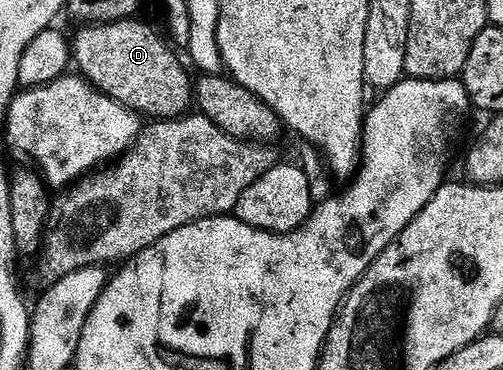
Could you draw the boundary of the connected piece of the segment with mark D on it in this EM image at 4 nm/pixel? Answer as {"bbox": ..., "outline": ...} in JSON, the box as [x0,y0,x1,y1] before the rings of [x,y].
{"bbox":[70,18,194,119],"outline":[[[139,18],[120,19],[116,23],[94,23],[81,26],[80,32],[70,43],[70,55],[80,66],[79,74],[87,79],[93,87],[99,88],[111,96],[116,102],[124,104],[127,108],[146,109],[161,114],[161,118],[175,119],[183,116],[194,103],[194,79],[188,76],[189,68],[180,64],[177,52],[170,46],[169,40],[164,39],[148,23],[139,23]]]}

